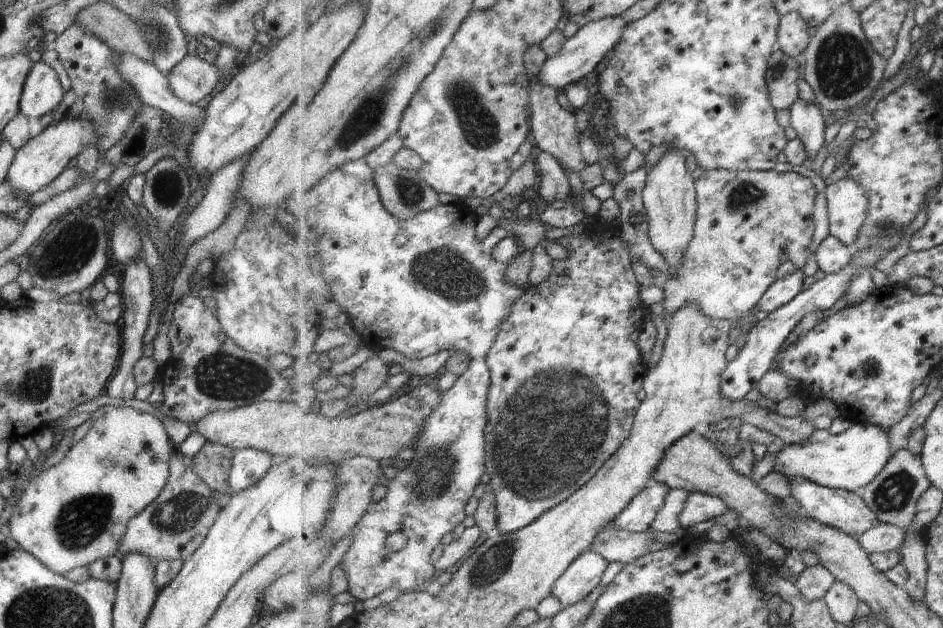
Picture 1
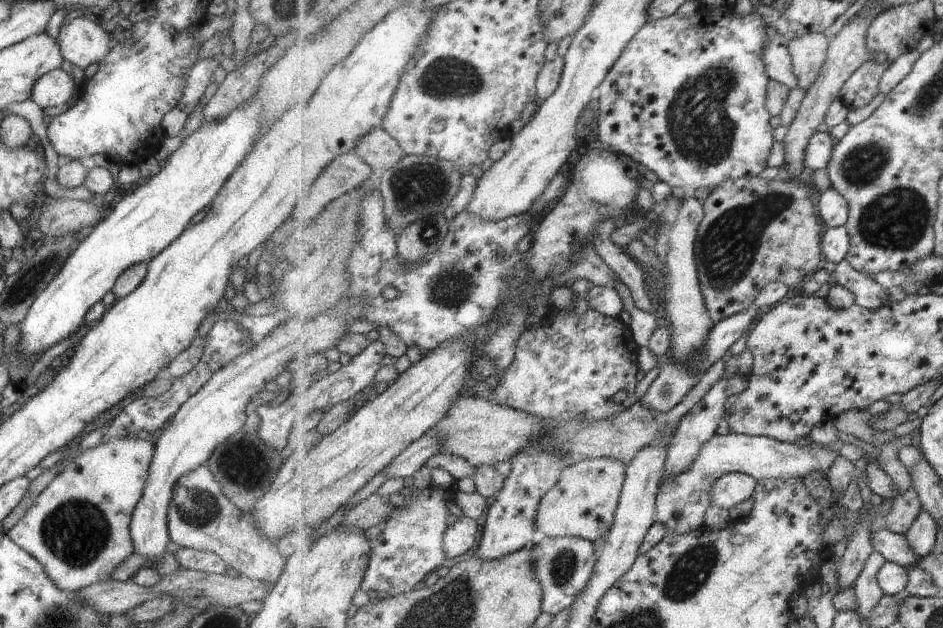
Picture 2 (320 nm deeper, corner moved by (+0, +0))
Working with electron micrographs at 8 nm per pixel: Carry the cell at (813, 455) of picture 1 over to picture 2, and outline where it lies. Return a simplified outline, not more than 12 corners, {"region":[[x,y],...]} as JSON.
{"region":[[716,434],[660,484],[656,524],[706,524],[716,482],[827,476],[837,458],[813,441]]}

